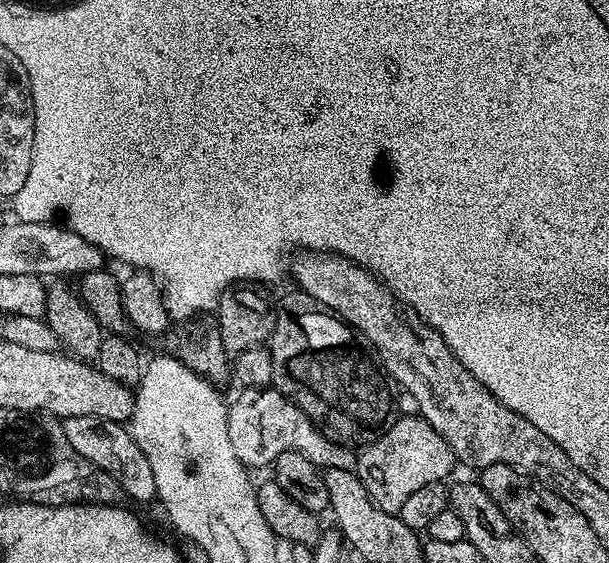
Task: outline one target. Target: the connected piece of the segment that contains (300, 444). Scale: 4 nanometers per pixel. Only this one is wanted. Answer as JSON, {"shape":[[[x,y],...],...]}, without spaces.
{"shape":[[[250,388],[242,392],[242,395],[228,406],[226,423],[228,440],[232,440],[232,449],[236,451],[236,456],[247,468],[269,467],[281,454],[289,450],[308,456],[308,460],[312,460],[319,468],[335,466],[341,470],[348,470],[356,462],[355,451],[350,451],[349,445],[323,432],[314,419],[307,418],[306,413],[300,410],[295,402],[291,402],[279,390],[273,388]]]}

